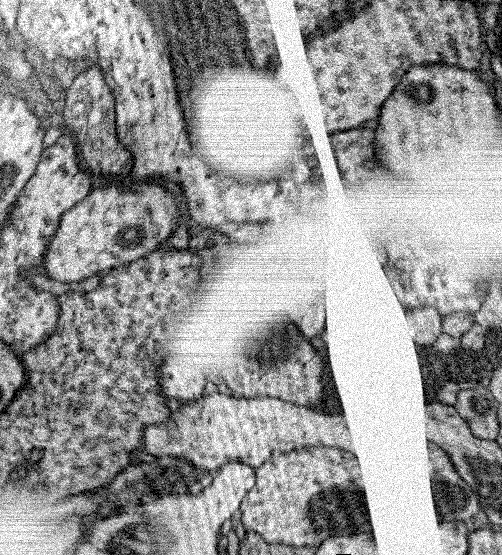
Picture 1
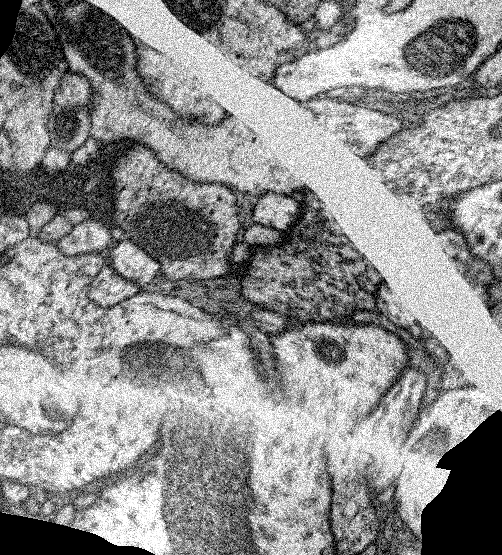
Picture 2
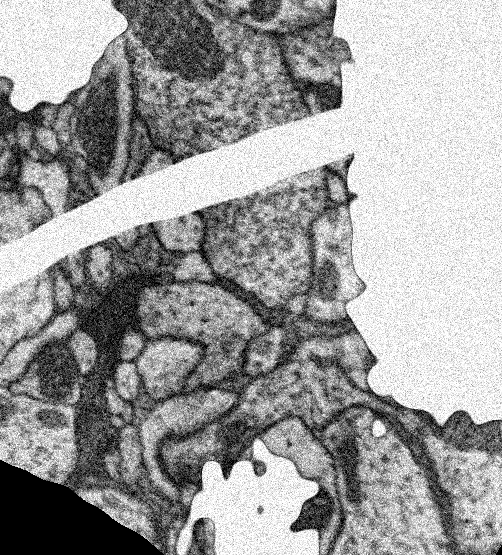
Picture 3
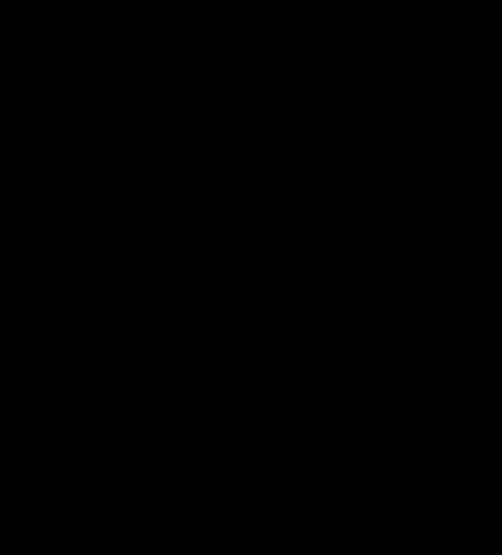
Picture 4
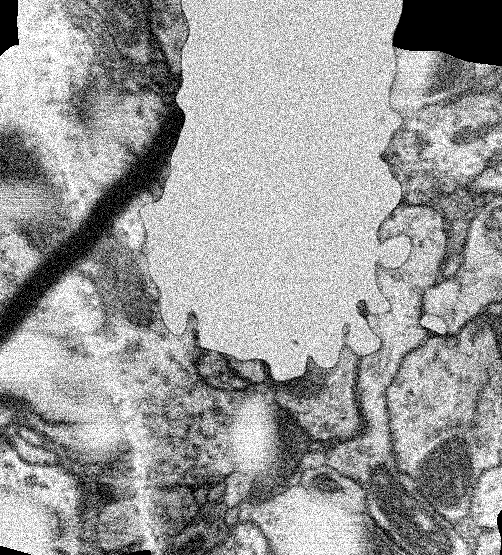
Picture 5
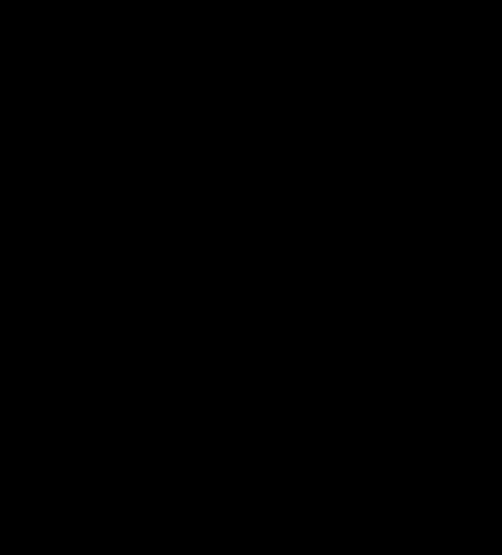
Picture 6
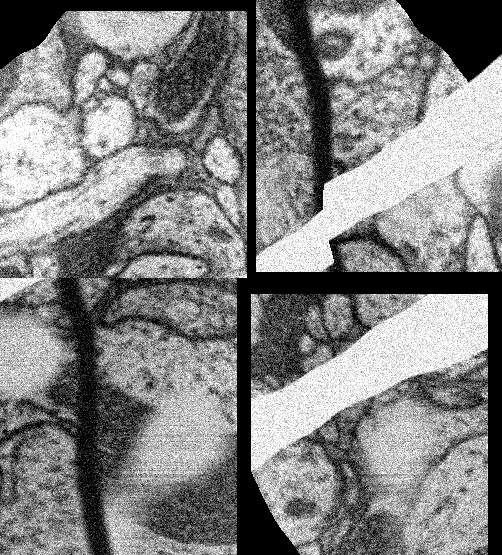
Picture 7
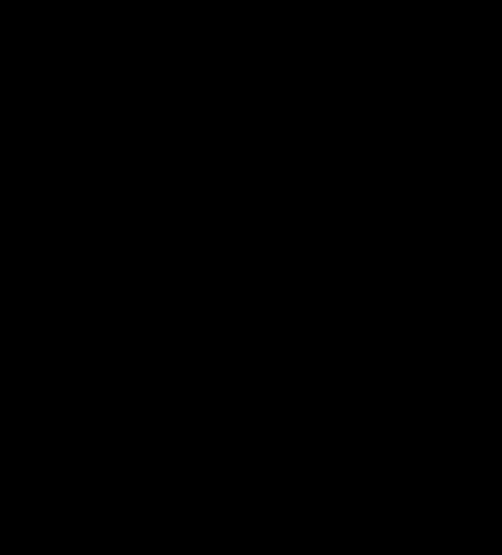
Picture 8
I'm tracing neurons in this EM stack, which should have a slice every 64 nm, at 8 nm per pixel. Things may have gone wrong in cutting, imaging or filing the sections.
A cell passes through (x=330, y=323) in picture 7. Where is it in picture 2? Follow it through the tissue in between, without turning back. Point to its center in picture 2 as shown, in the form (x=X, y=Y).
(x=87, y=236)

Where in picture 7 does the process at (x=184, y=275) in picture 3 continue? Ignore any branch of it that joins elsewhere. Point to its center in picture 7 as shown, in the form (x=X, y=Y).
(x=226, y=196)

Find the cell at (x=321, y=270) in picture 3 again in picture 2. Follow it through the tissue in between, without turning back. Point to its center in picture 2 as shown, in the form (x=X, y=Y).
(x=349, y=370)

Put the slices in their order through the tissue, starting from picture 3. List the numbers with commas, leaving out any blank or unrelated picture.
3, 7, 1, 2, 5

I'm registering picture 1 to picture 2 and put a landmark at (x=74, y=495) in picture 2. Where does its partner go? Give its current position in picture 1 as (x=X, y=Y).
(x=369, y=0)

